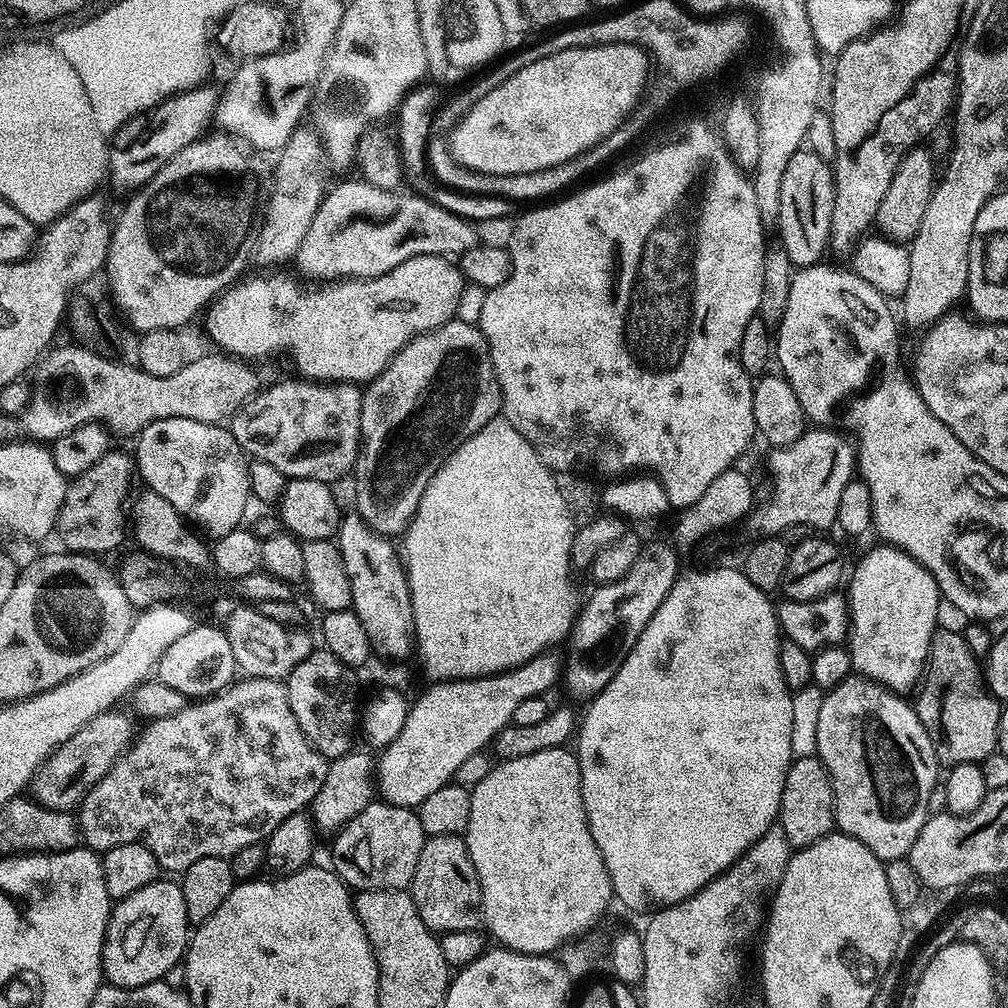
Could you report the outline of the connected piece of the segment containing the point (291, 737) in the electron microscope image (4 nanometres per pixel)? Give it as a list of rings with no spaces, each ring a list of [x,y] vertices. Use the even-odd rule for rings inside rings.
[[[257,676],[237,679],[223,692],[197,699],[195,702],[188,702],[177,713],[158,717],[145,723],[144,726],[144,733],[131,741],[127,751],[116,760],[112,768],[99,781],[84,792],[78,804],[78,827],[83,843],[97,854],[108,852],[119,844],[134,844],[146,838],[147,846],[154,854],[154,858],[158,858],[161,869],[168,874],[182,874],[187,868],[194,866],[198,858],[207,856],[230,858],[235,852],[242,850],[242,846],[267,841],[276,827],[286,818],[290,818],[290,814],[304,812],[311,805],[314,794],[318,794],[318,789],[322,786],[322,778],[326,778],[328,760],[321,756],[317,748],[306,738],[306,734],[302,734],[302,726],[298,726],[298,718],[294,718],[287,687],[278,680]]]

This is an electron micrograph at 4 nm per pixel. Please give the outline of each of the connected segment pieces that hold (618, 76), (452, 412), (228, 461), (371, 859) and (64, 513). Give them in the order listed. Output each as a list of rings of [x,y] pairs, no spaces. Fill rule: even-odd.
[[[636,42],[586,44],[530,60],[518,74],[490,90],[468,115],[460,117],[450,133],[450,147],[464,167],[489,176],[517,176],[558,166],[578,154],[589,152],[632,115],[645,95],[648,68],[650,72],[649,53]]]
[[[453,318],[440,328],[421,332],[403,344],[362,392],[360,434],[363,440],[354,465],[355,515],[385,538],[396,538],[407,532],[430,478],[434,478],[448,455],[478,434],[482,426],[497,419],[501,412],[498,378],[494,374],[488,343],[477,325]]]
[[[168,417],[165,420],[155,420],[141,429],[136,441],[138,442],[134,456],[138,461],[139,475],[141,472],[149,484],[147,487],[166,498],[166,502],[170,502],[185,521],[193,525],[196,523],[197,529],[205,528],[212,538],[225,536],[230,534],[230,530],[241,527],[243,510],[252,490],[252,483],[248,477],[250,464],[244,449],[227,427],[219,423],[192,421],[190,418]]]
[[[373,802],[340,829],[334,838],[334,848],[342,859],[356,864],[362,875],[369,876],[372,879],[369,881],[385,888],[404,890],[414,878],[425,839],[424,827],[413,809]]]
[[[110,450],[102,454],[102,458],[98,458],[98,462],[90,466],[90,470],[86,470],[69,483],[58,517],[58,528],[64,531],[63,547],[67,551],[77,554],[101,554],[100,552],[108,551],[119,542],[120,535],[124,532],[124,519],[128,516],[124,507],[127,506],[128,495],[132,492],[132,472],[134,476],[134,460],[129,453],[128,456],[124,452]]]

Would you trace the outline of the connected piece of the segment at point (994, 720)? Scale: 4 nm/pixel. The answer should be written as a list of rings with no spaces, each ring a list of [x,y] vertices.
[[[940,630],[932,637],[919,692],[914,707],[941,765],[979,764],[997,751],[1002,704],[992,695],[981,661],[968,649],[959,631]]]

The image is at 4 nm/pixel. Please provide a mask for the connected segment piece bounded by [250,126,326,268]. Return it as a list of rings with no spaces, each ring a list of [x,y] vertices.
[[[297,127],[275,157],[276,189],[268,200],[268,209],[265,212],[263,209],[262,219],[250,248],[250,259],[264,268],[271,264],[284,264],[287,260],[289,263],[295,257],[296,250],[302,244],[302,238],[306,238],[306,230],[310,230],[310,222],[314,222],[314,214],[326,195],[326,150],[322,144],[320,146],[319,138],[304,127]]]

